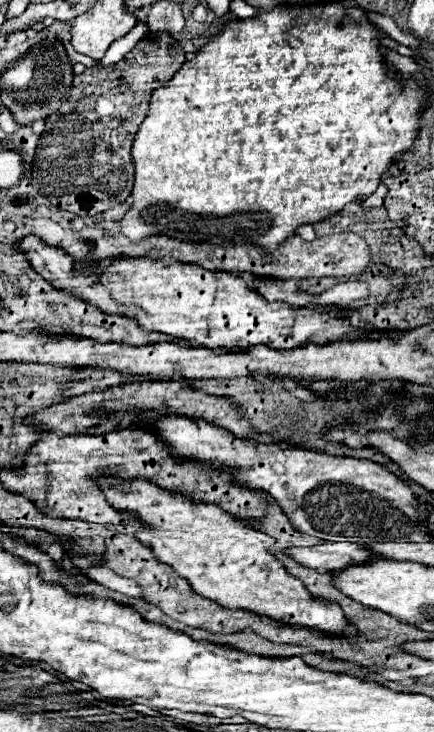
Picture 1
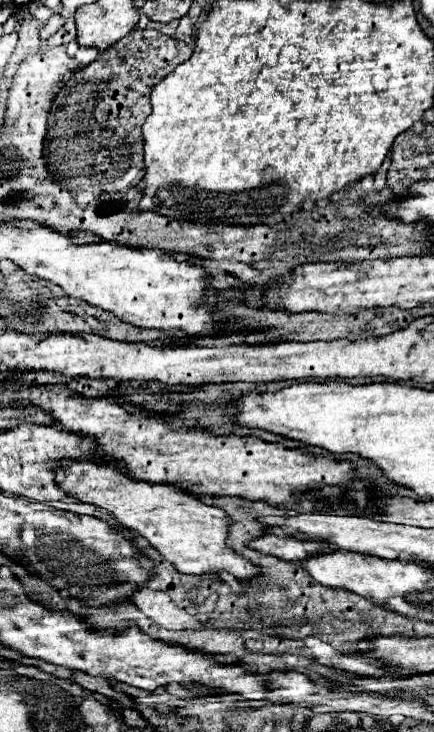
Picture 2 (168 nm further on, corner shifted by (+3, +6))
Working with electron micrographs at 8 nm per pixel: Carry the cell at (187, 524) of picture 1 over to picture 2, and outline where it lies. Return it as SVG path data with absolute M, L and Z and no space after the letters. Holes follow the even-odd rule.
M87 460L59 462L55 480L65 488L69 496L109 510L123 528L141 534L165 560L169 560L183 574L219 576L221 572L229 572L241 582L251 582L255 576L259 576L259 566L251 564L245 556L227 546L227 534L233 520L225 514L225 510L203 504L191 492L183 492L171 484L133 480L115 466Z

